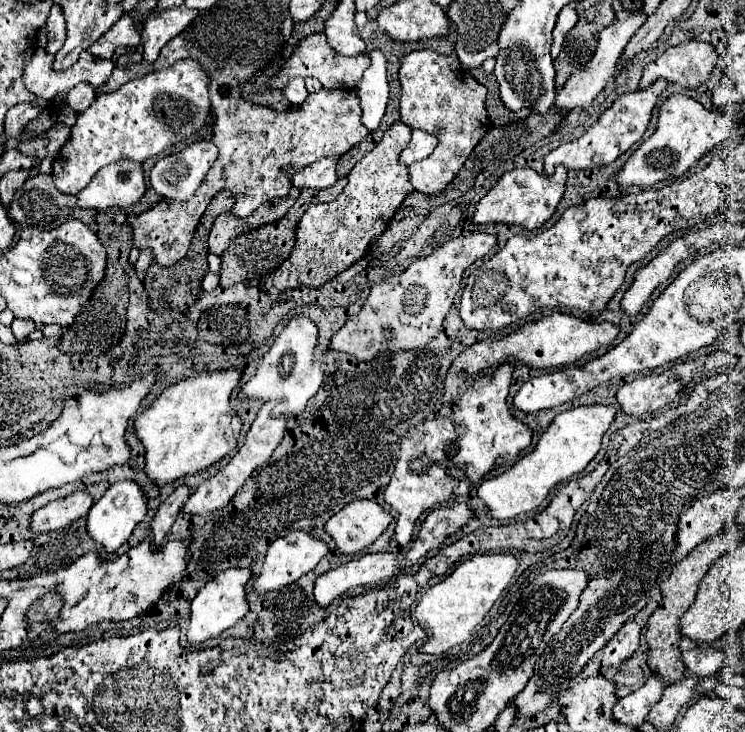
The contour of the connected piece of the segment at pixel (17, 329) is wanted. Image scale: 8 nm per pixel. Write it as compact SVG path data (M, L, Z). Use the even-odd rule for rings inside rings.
M14 319L14 323L10 327L12 327L12 333L14 333L16 339L22 339L28 333L34 331L34 323L30 323L30 321L18 321L18 319Z

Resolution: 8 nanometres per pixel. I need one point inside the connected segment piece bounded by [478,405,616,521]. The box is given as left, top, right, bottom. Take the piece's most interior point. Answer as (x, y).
(573, 439)

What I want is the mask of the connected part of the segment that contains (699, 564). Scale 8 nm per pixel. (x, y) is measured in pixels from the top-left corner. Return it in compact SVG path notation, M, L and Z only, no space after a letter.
M722 533L706 539L704 543L700 543L698 547L694 547L694 551L690 551L684 559L680 559L678 563L674 563L672 571L670 571L670 577L666 581L660 583L660 591L662 591L662 599L658 603L658 607L654 609L654 613L650 615L648 619L648 629L646 629L646 641L648 641L648 667L652 673L660 675L664 679L666 685L674 685L674 683L680 683L682 677L684 677L684 663L682 663L682 657L680 657L680 649L678 649L678 643L680 643L680 635L676 633L678 631L678 619L682 617L682 613L690 607L690 603L694 601L694 595L698 591L698 585L702 581L702 577L706 575L708 567L724 553L728 551L728 543L724 539Z

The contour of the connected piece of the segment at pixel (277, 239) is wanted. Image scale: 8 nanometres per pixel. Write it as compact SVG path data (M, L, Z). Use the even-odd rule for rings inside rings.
M340 177L332 187L326 187L326 189L320 189L320 191L314 191L314 189L302 189L300 197L296 199L296 203L290 207L290 211L274 221L274 223L268 223L264 227L258 227L246 235L238 235L230 241L230 245L226 247L224 255L220 257L222 259L222 265L220 265L220 285L222 287L232 287L236 283L248 283L250 279L262 279L266 275L270 275L284 259L288 259L290 251L292 251L292 245L296 241L296 227L300 223L300 217L302 213L312 205L312 203L322 203L322 201L334 201L338 197L338 193L346 187L348 183L348 177Z

